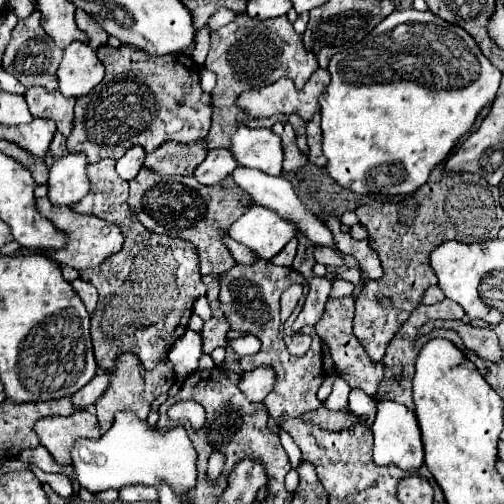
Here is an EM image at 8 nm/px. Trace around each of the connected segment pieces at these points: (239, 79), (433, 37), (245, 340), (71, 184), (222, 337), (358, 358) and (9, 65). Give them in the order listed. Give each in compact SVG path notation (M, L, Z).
M241 14L233 22L211 34L211 46L205 60L205 68L217 74L217 84L211 92L213 122L209 134L205 136L207 150L215 150L229 146L229 140L239 124L263 126L257 124L257 120L243 114L243 110L235 104L235 98L239 98L241 92L273 84L279 78L291 78L295 86L303 86L319 66L317 66L317 58L309 50L305 50L301 34L295 32L287 16L255 20L249 18L247 14Z
M429 10L389 14L357 48L335 54L327 70L331 84L319 98L327 174L351 192L385 196L413 194L421 188L433 166L443 162L455 142L471 130L479 110L495 100L501 82L501 72L481 54L475 40Z
M241 336L235 340L229 340L229 346L239 354L239 356L249 356L249 354L257 354L261 348L261 340L257 340L255 336Z
M85 154L61 156L49 168L47 198L57 206L69 206L79 202L89 192L89 178L85 174Z
M211 318L209 322L203 324L201 328L201 338L203 338L203 352L211 354L213 348L217 346L227 346L227 332L229 332L229 324L225 318Z
M351 296L341 298L341 300L327 300L325 314L319 320L319 324L315 326L315 330L317 330L322 343L327 344L331 348L331 358L333 358L333 364L335 364L335 370L339 372L339 376L351 388L361 388L365 394L373 396L377 392L379 380L383 378L383 366L381 364L373 364L369 360L367 352L363 350L363 346L359 344L359 340L355 338L355 334L351 330L353 314L355 314L355 300Z
M35 10L31 16L23 18L17 22L17 26L13 28L11 40L3 52L3 70L13 74L25 88L33 88L33 86L41 86L47 92L57 90L57 68L59 62L63 58L63 50L59 46L53 44L53 40L43 32L41 28L41 12Z

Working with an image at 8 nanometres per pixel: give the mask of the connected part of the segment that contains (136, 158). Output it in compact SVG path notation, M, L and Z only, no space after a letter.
M139 146L129 148L127 154L125 154L121 160L117 160L117 174L119 174L123 180L127 180L127 182L133 180L133 178L139 174L139 170L141 170L143 160L145 160L143 148L139 148Z

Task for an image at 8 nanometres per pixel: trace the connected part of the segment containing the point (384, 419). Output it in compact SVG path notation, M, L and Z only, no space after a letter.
M381 402L377 404L377 418L373 422L373 436L375 436L375 450L373 458L377 464L397 464L403 470L417 470L423 466L423 444L421 444L421 430L417 424L415 412L407 410L397 402Z

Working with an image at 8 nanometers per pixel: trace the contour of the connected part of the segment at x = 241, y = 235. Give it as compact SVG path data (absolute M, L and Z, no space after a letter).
M251 206L243 218L231 224L227 234L247 246L257 258L271 260L297 234L297 228L267 208Z

